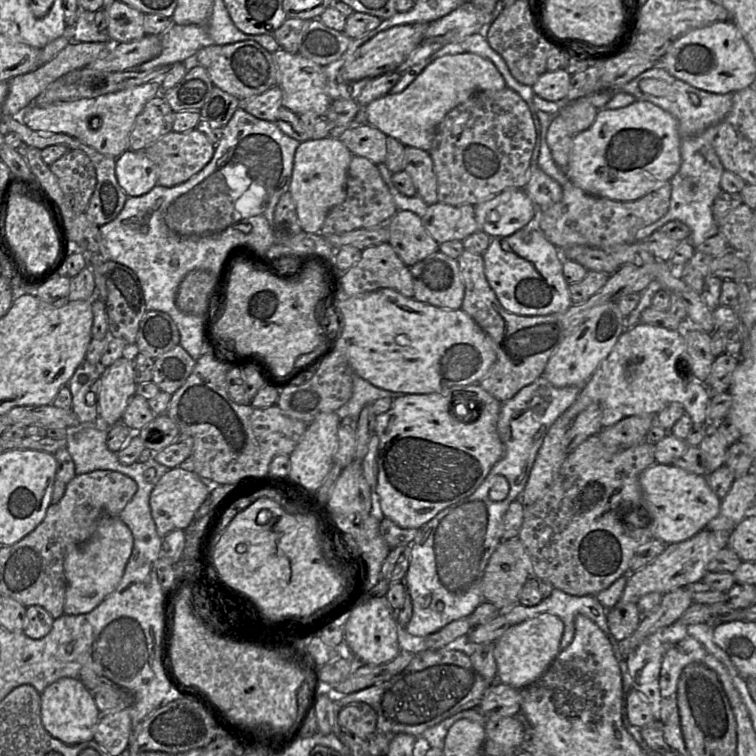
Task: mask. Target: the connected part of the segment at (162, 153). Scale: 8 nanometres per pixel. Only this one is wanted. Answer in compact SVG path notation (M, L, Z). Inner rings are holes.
M196 128L187 132L170 131L144 150L157 167L158 184L173 187L199 173L213 158L215 144Z

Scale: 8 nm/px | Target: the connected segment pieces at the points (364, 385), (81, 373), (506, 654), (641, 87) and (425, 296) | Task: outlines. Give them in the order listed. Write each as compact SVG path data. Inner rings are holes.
M353 372L351 398L336 413L340 419L351 418L354 420L354 431L356 434L356 419L365 406L380 398L389 397L395 399L400 395L405 394L377 388Z
M84 361L65 385L72 394L71 409L81 424L92 424L99 417L97 398L102 368L105 367Z
M550 614L540 615L508 629L495 642L494 657L497 664L497 682L517 690L536 682L560 653L563 632L563 621Z
M657 65L619 87L618 90L601 90L585 97L588 97L592 101L592 105L599 110L603 109L618 92L628 93L638 100L650 102L669 112L678 121L681 140L681 165L678 172L670 180L672 191L669 209L659 220L638 230L636 241L647 238L671 220L679 220L690 228L689 240L693 246L699 246L707 238L719 233L712 207L721 192L720 180L725 170L713 146L703 138L703 132L719 123L727 115L732 107L733 93L715 94L697 89L675 78L660 65Z
M439 250L410 267L413 298L439 308L461 309L465 286L457 259Z

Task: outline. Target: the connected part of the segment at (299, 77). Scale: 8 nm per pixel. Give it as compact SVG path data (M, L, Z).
M281 48L273 52L272 55L278 69L278 85L282 90L282 106L297 115L312 112L325 117L332 102L326 93L325 66L321 66L299 53L290 53Z

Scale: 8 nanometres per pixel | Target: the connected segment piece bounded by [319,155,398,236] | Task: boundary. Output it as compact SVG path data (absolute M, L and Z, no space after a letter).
M353 155L347 174L345 200L327 214L319 234L342 234L359 228L387 226L398 211L393 196L385 184L376 164L369 159Z

